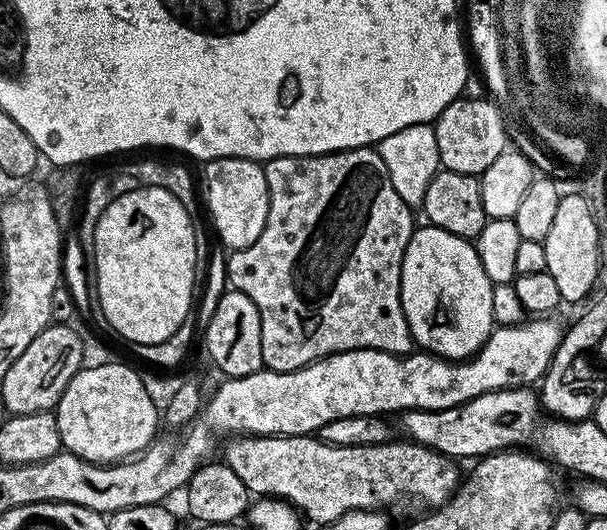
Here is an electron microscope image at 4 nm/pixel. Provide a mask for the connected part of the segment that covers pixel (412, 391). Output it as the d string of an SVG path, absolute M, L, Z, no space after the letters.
M530 318L517 326L495 327L486 345L468 360L444 360L421 350L408 356L393 356L361 348L325 356L294 372L263 370L226 378L208 396L200 415L185 433L183 444L158 438L137 458L116 464L87 464L75 459L62 476L66 480L78 476L79 482L86 484L81 499L103 514L144 506L147 502L162 502L177 488L185 489L195 468L209 457L206 455L213 450L217 436L309 436L328 426L328 422L336 422L336 418L386 416L413 408L448 410L480 394L534 386L549 370L563 333L563 325L558 325L554 318Z

